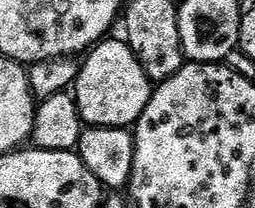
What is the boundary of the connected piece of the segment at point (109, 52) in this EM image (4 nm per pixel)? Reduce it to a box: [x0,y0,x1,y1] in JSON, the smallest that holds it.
[73,40,153,128]

